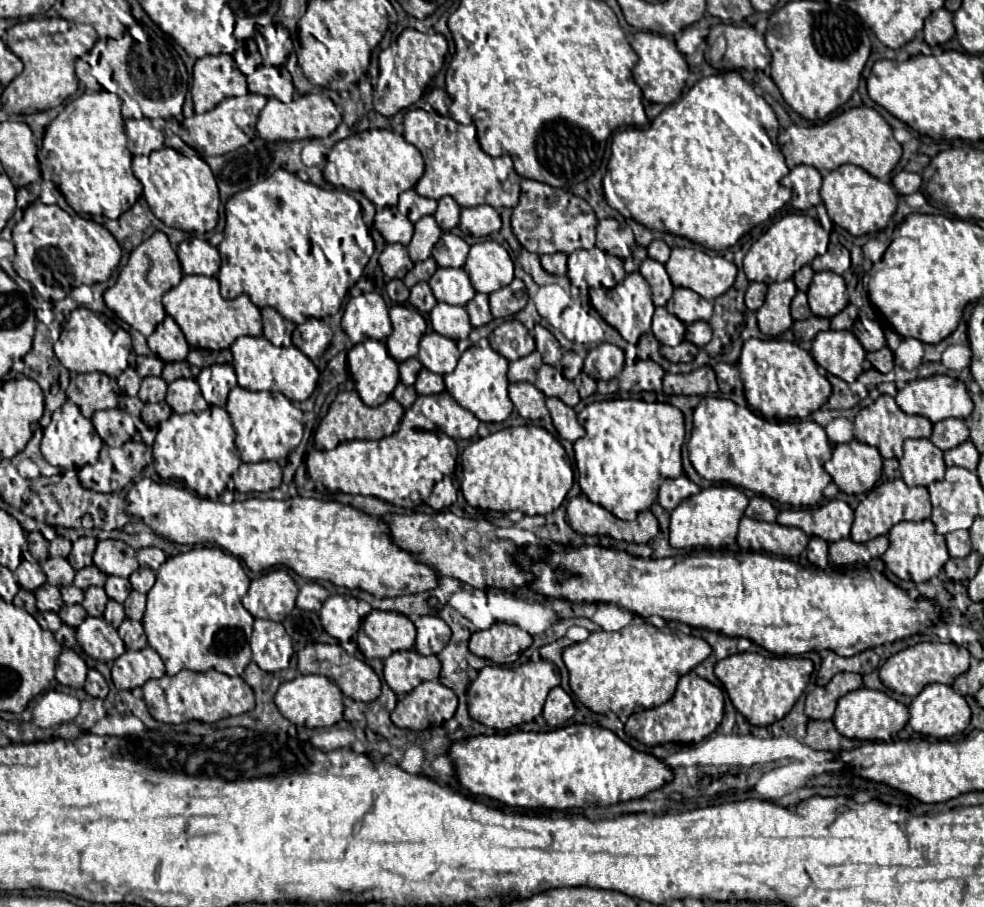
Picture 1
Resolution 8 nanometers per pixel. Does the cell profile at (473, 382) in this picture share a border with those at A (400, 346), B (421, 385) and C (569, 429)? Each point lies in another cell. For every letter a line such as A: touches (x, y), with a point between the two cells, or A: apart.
A: apart
B: touches (443, 383)
C: apart

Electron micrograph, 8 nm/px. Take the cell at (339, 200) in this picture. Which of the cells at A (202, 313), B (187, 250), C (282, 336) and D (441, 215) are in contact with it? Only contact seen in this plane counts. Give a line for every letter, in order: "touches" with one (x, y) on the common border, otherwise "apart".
A: touches (237, 296)
B: touches (220, 260)
C: touches (279, 313)
D: apart

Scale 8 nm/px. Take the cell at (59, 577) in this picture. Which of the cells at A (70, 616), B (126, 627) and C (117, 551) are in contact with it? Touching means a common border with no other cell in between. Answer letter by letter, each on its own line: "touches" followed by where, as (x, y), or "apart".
A: apart
B: apart
C: apart

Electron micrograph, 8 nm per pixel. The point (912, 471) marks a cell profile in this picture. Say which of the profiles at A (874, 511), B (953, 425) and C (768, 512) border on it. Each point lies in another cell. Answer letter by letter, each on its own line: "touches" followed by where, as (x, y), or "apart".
A: touches (910, 485)
B: touches (935, 445)
C: apart

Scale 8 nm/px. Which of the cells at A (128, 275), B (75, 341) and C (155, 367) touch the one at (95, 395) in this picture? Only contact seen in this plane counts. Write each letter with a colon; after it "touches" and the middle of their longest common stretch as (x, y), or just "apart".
A: apart
B: touches (94, 371)
C: apart

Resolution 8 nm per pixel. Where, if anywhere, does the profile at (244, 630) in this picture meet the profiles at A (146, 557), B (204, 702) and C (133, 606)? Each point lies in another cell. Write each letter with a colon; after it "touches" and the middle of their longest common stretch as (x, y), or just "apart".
A: touches (161, 564)
B: touches (203, 671)
C: touches (145, 606)

